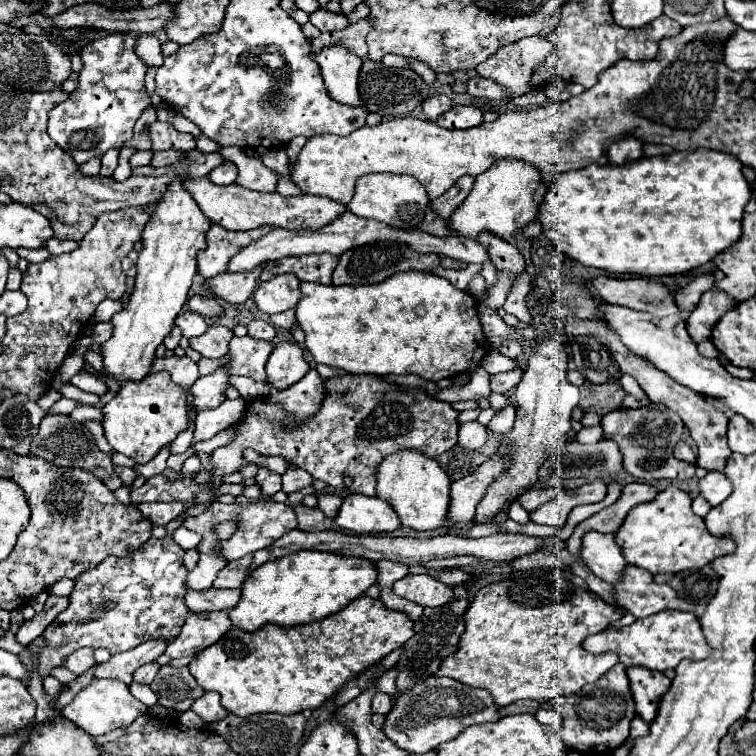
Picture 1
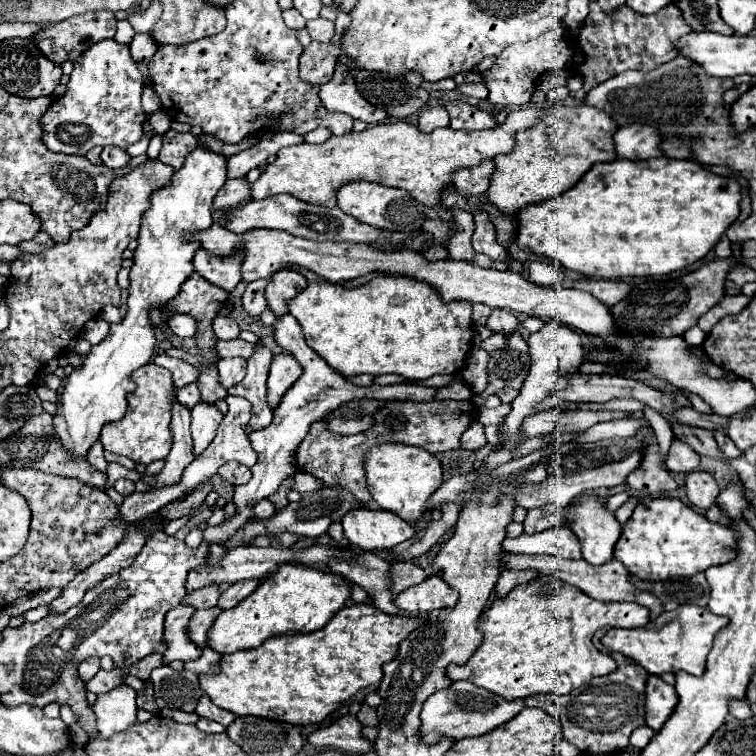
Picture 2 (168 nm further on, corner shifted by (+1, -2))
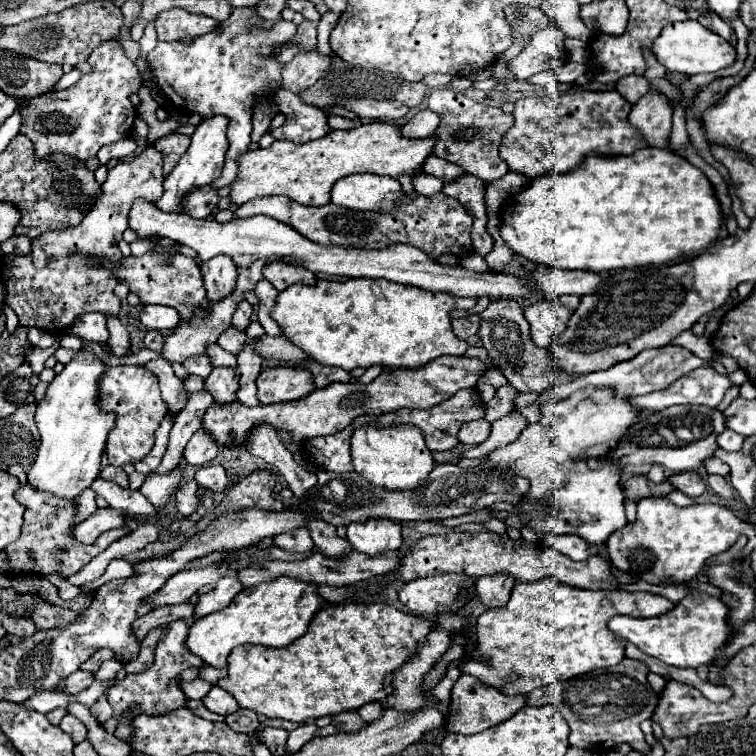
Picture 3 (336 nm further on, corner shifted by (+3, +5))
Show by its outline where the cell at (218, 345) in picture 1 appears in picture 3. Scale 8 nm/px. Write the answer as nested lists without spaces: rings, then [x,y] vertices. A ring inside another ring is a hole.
[[[261,336],[261,340],[255,344],[255,350],[263,358],[273,358],[287,366],[301,366],[303,362],[311,360],[311,356],[307,356],[301,348],[297,348],[283,336]]]

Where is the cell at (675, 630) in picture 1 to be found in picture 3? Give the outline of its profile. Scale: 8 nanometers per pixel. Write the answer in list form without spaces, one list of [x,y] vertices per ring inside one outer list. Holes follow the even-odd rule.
[[[691,592],[671,612],[655,618],[613,616],[609,620],[609,630],[635,644],[647,656],[653,656],[669,666],[697,670],[701,666],[709,666],[717,658],[719,648],[727,646],[733,634],[727,616],[727,604],[723,604],[721,598],[713,598],[705,592]]]

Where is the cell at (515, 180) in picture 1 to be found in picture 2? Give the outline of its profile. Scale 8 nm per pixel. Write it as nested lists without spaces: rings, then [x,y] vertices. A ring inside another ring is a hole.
[[[551,105],[537,127],[517,133],[517,145],[509,155],[495,157],[495,171],[485,193],[487,201],[503,215],[515,215],[521,207],[541,203],[573,187],[595,163],[613,161],[613,133],[619,127],[605,113],[587,105]]]

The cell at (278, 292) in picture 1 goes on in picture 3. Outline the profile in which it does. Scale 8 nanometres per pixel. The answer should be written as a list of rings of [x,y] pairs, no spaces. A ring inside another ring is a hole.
[[[277,260],[277,262],[271,262],[263,268],[263,274],[265,278],[281,292],[285,290],[287,286],[295,284],[295,282],[305,282],[305,284],[317,284],[317,276],[311,274],[307,268],[303,266],[293,266],[293,264],[287,264],[283,260]]]

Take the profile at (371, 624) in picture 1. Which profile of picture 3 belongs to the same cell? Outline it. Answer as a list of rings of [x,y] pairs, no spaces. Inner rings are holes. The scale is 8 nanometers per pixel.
[[[355,602],[331,604],[331,606],[327,606],[315,614],[315,618],[309,624],[309,632],[305,632],[301,638],[297,638],[291,646],[283,647],[281,650],[271,650],[271,648],[265,650],[263,646],[239,646],[239,648],[235,648],[229,654],[229,666],[227,666],[229,676],[225,680],[219,680],[219,686],[225,688],[229,694],[233,694],[241,708],[251,708],[257,714],[263,714],[269,718],[283,718],[283,720],[291,720],[291,722],[307,722],[307,720],[315,720],[321,716],[333,716],[333,714],[345,712],[345,710],[357,710],[367,702],[383,702],[391,694],[393,672],[397,668],[401,668],[409,660],[409,656],[413,656],[417,652],[417,644],[421,644],[433,628],[435,628],[435,622],[431,622],[429,618],[405,614],[405,612],[401,612],[389,604],[355,604]]]

